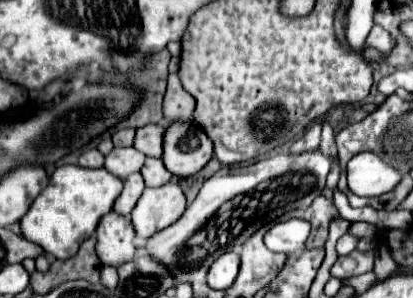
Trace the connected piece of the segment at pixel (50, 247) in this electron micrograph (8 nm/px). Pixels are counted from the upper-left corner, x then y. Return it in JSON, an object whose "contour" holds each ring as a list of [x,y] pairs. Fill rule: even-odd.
{"contour":[[[79,165],[59,166],[53,172],[47,188],[35,198],[29,212],[21,218],[21,232],[27,240],[39,244],[47,254],[55,256],[57,260],[67,260],[75,256],[81,242],[95,232],[97,222],[113,208],[113,202],[121,190],[123,180],[105,168],[89,170]]]}

